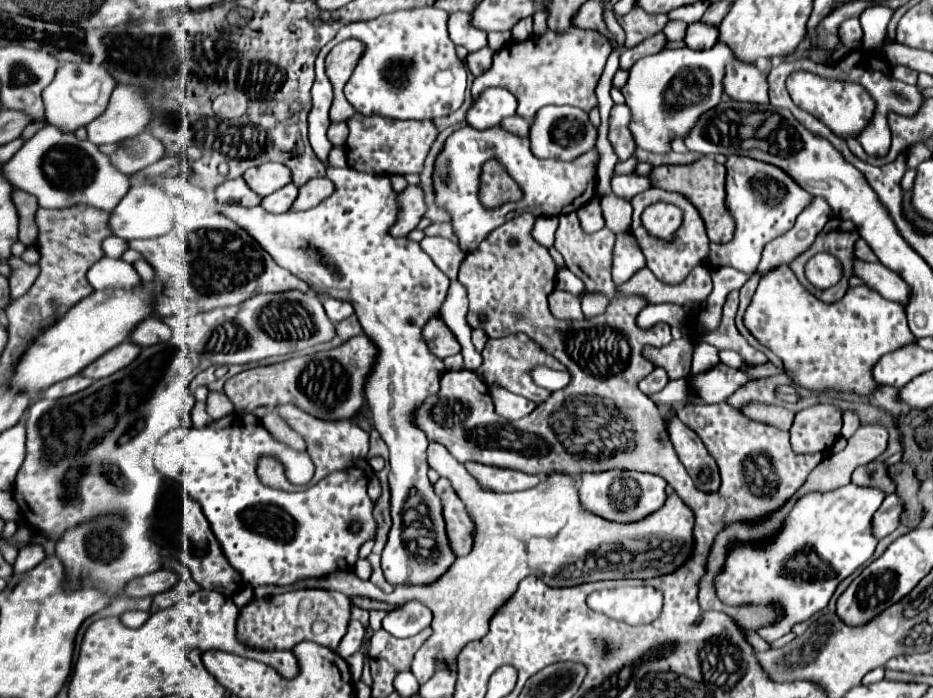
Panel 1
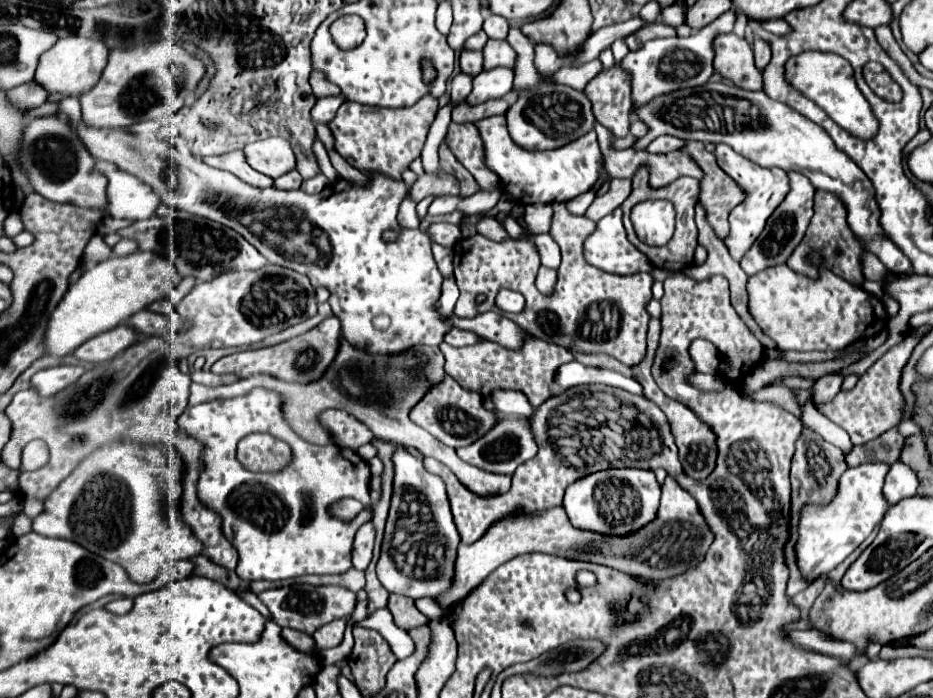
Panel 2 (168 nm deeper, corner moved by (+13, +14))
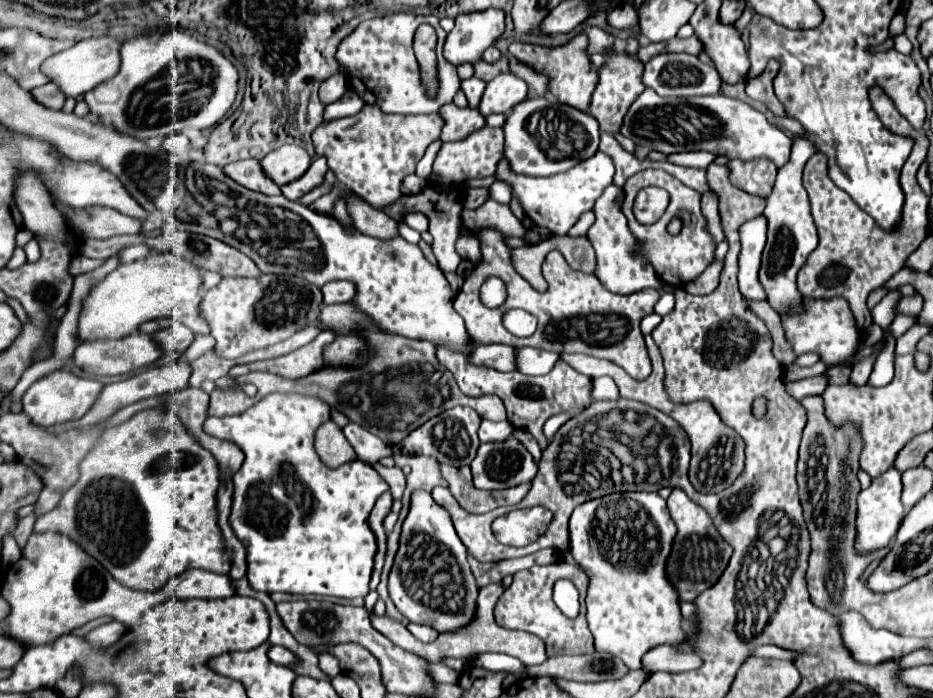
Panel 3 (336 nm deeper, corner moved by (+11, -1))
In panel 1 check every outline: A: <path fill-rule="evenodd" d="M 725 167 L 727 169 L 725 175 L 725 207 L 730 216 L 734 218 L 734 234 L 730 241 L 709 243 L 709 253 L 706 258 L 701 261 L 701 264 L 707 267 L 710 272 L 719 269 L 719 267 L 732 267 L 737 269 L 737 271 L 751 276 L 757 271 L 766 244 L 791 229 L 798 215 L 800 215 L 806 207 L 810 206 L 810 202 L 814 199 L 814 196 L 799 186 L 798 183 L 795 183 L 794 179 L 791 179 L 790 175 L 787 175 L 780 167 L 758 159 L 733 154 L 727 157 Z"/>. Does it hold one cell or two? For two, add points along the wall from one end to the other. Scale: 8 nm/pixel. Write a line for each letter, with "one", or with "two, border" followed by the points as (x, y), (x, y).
A: one

